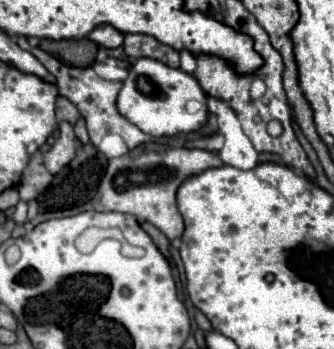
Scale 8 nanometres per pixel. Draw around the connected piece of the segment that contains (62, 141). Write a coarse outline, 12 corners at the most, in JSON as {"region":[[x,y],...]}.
{"region":[[59,126],[59,138],[43,156],[45,168],[57,174],[75,156],[73,126]]}

